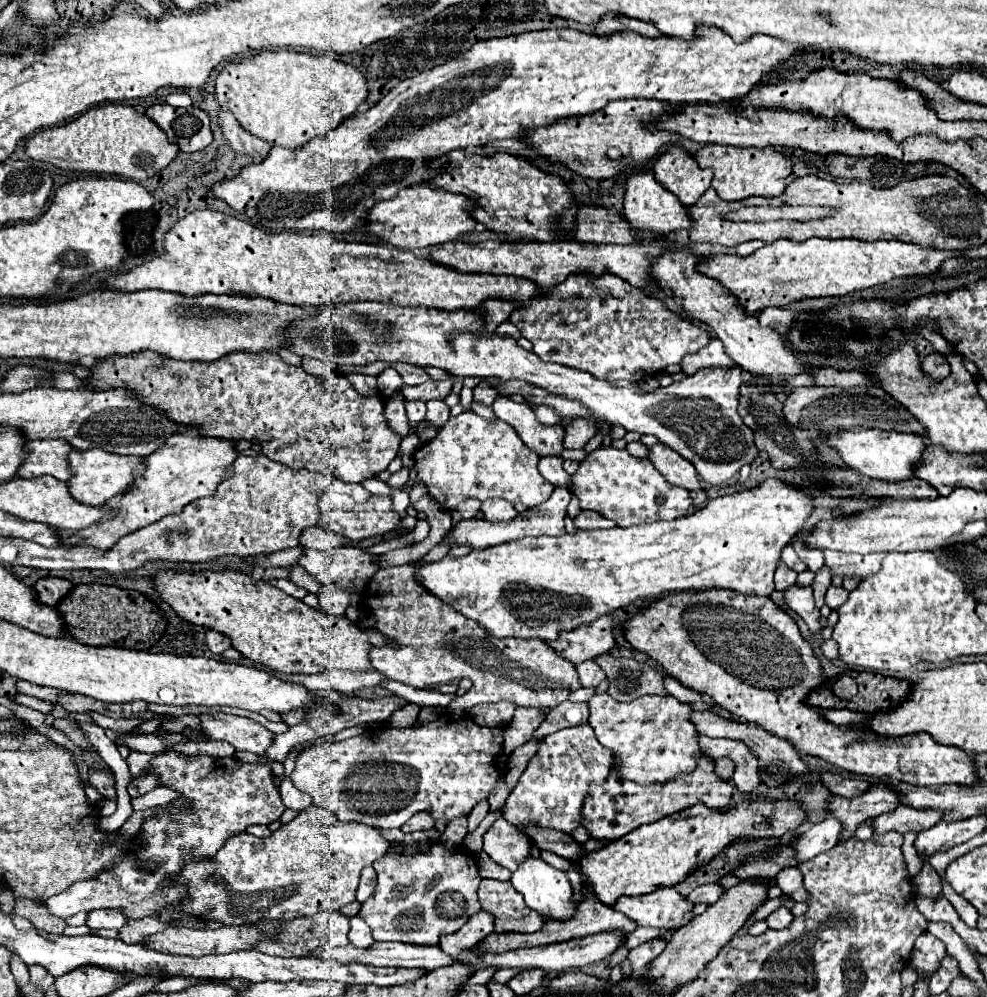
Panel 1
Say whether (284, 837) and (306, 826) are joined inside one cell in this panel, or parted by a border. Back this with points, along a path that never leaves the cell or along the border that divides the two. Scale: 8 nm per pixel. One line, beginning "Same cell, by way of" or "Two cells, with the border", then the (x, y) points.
Same cell, by way of (286, 831)

